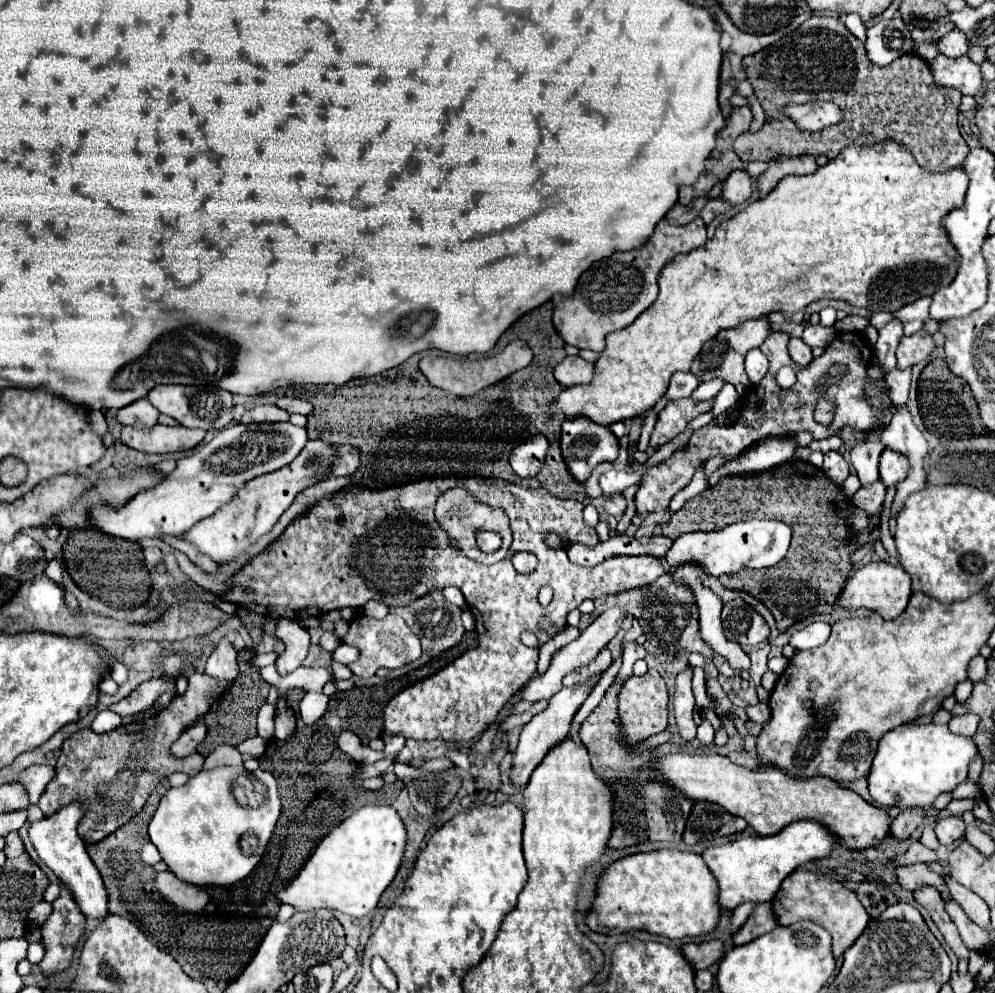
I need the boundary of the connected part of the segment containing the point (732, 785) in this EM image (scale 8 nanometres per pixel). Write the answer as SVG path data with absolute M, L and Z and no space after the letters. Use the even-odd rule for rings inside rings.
M717 753L665 755L663 759L655 761L651 769L645 771L649 775L663 775L669 785L677 787L693 801L713 801L729 813L743 817L759 835L775 835L785 825L803 819L825 825L839 839L839 843L851 851L869 849L889 835L891 817L887 815L887 811L873 807L851 789L839 787L839 783L827 777L793 779L789 775L783 775L775 767L749 771L737 767L727 757Z

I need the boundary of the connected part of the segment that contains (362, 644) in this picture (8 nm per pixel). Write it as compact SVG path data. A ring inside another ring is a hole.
M389 613L383 619L373 619L373 617L367 617L367 615L353 617L349 633L343 637L343 643L359 649L357 661L349 663L349 669L357 677L373 677L379 667L397 669L397 667L411 663L411 661L421 657L421 643L413 635L413 631L407 627L407 623L393 613Z

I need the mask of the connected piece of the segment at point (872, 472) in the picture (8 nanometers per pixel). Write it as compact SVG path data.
M881 429L867 433L863 441L859 441L851 449L851 463L863 485L875 483L879 479L879 455L885 447L881 445Z

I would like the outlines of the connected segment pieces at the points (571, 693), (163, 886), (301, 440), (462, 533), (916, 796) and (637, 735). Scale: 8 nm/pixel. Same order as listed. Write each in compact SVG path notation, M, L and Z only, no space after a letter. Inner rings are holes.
M587 683L587 685L581 685L581 687L575 687L575 689L567 689L563 687L557 695L551 697L549 701L549 707L541 713L537 713L521 731L521 739L519 739L519 745L513 753L513 767L511 767L511 781L515 787L523 787L527 785L533 769L543 761L543 757L547 755L547 751L557 745L559 741L563 741L569 733L569 727L571 727L571 721L573 721L573 715L577 713L577 709L583 705L583 701L587 699L587 695L591 693L593 685Z
M163 871L157 873L155 885L159 889L159 893L175 907L181 907L185 911L199 911L207 905L209 901L209 891L205 887L197 887L191 883L181 881L175 873L171 871Z
M235 423L219 431L193 455L179 459L173 473L161 479L153 489L147 489L133 497L133 501L121 505L121 509L115 511L111 505L95 505L91 509L89 523L113 537L129 541L159 537L163 533L185 533L197 521L229 503L237 489L253 477L261 477L289 465L305 443L307 431L293 423Z
M449 489L449 491L445 491L437 499L435 517L437 517L437 523L441 525L441 529L451 539L451 543L457 545L457 549L461 549L461 553L465 553L465 557L469 557L469 559L473 559L477 563L483 563L483 565L491 565L491 563L501 561L507 555L507 549L511 545L511 529L509 529L507 515L501 509L489 507L489 505L483 505L483 503L477 503L475 497L471 493L467 493L465 489ZM477 531L495 531L495 533L499 533L501 535L501 541L503 541L501 547L495 553L489 553L489 555L483 553L477 547L477 543L475 543L475 533Z
M901 725L885 733L867 775L871 797L883 807L929 809L939 793L953 791L965 777L977 747L971 739L955 735L947 725Z
M649 669L643 677L627 679L619 693L619 713L621 713L623 737L627 737L625 743L635 745L641 739L647 739L651 735L665 731L667 723L669 723L667 707L669 707L669 693L667 693L663 677L655 669Z

